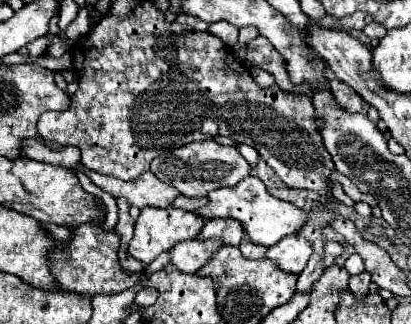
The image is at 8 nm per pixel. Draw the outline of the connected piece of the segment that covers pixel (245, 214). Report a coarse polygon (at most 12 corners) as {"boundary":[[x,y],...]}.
{"boundary":[[255,175],[209,191],[195,211],[235,219],[251,243],[295,233],[305,211],[275,199]]}

